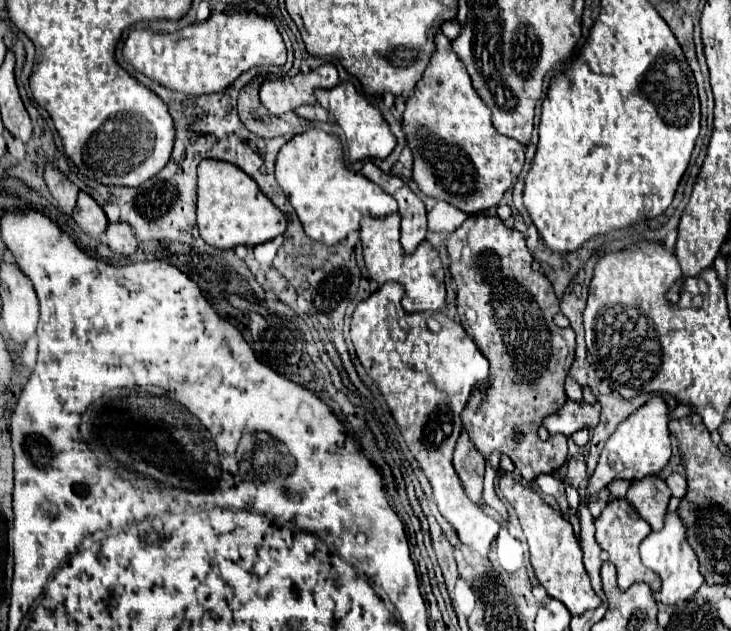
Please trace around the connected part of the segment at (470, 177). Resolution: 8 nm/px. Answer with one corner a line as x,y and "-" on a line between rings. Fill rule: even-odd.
441,30
435,32
435,52
429,66
407,100
403,132
407,146
413,150
413,180
419,190
425,196
449,202
465,214
477,214
497,206
505,190
513,188
525,162
525,146
501,136
493,128
489,108
473,92
465,66

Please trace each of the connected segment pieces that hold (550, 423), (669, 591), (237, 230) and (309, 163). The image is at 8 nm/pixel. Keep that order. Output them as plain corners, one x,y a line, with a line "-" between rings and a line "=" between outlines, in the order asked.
567,400
561,408
557,408
543,420
543,428
547,428
549,436
563,434
569,438
585,426
597,426
597,422
599,422
599,406
577,404
573,400
=
667,514
665,518
665,526
659,532
651,532
643,542
641,542
641,562
657,572
661,576
661,602
665,606
677,604
679,600
689,600
699,586
705,582
701,572
699,572
699,562
697,556
693,552
693,548
689,548
689,542
685,540
685,526
681,524
677,514
=
203,160
199,164
199,198
197,226
201,238
219,250
229,250
239,244
257,246
283,234
287,228
283,212
261,194
257,184
229,162
=
309,130
293,136
279,150
275,178
281,190
287,194
291,206
295,208
305,234
311,240
323,242
327,246
333,246
347,238
349,232
359,230
363,214
385,218
397,212
397,202
393,200
393,196
343,164
339,138
329,136
323,130

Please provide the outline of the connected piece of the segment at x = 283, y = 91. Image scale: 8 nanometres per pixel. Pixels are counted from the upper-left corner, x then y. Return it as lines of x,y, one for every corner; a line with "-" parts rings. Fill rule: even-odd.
323,64
309,74
297,74
289,80
273,80
261,86
261,104
273,114
281,116
285,112
297,112
297,116
305,120
315,120
315,90
317,88
333,88
339,82
337,68
333,64

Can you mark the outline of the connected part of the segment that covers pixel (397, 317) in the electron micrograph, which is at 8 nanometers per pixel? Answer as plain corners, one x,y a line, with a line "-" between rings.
383,284
379,292
373,292
367,300
359,302
353,318
351,318
351,342
357,352
359,362
367,370
369,378
375,382
375,386
381,390
391,416
397,422
397,428
401,436
405,438
405,444
409,452
415,456
419,462
419,468
431,482
433,490
433,500
441,512
441,516
455,528
461,544
469,546
473,552
481,554
483,558
489,554
489,548
493,540
499,534
499,524
483,514
483,510
471,502
465,494
465,490
459,484
457,492
457,474
453,470
453,450
455,442
461,434
461,412
467,406
475,386
489,376
489,362
487,358
479,352
479,348
469,340
465,334
463,326
447,318
443,312
417,312
417,314
407,314
401,308
401,298
403,298
403,288
401,284

